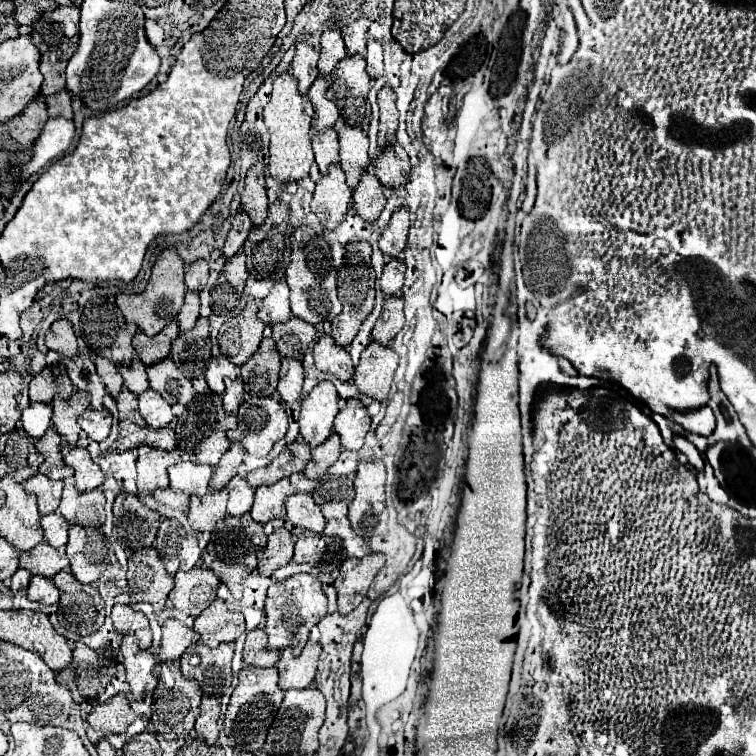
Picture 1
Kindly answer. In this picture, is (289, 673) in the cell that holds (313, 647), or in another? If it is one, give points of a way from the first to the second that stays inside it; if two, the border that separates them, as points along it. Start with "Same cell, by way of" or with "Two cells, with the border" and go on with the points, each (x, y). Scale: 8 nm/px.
Same cell, by way of (304, 662)

